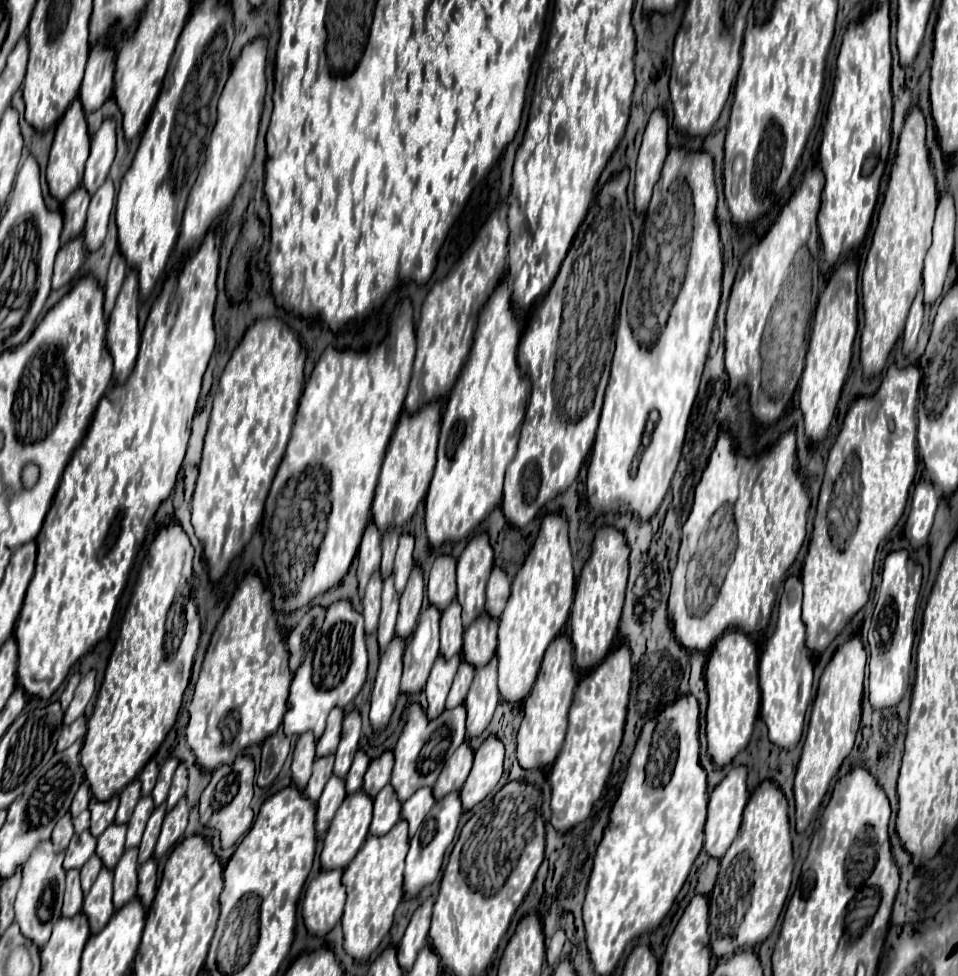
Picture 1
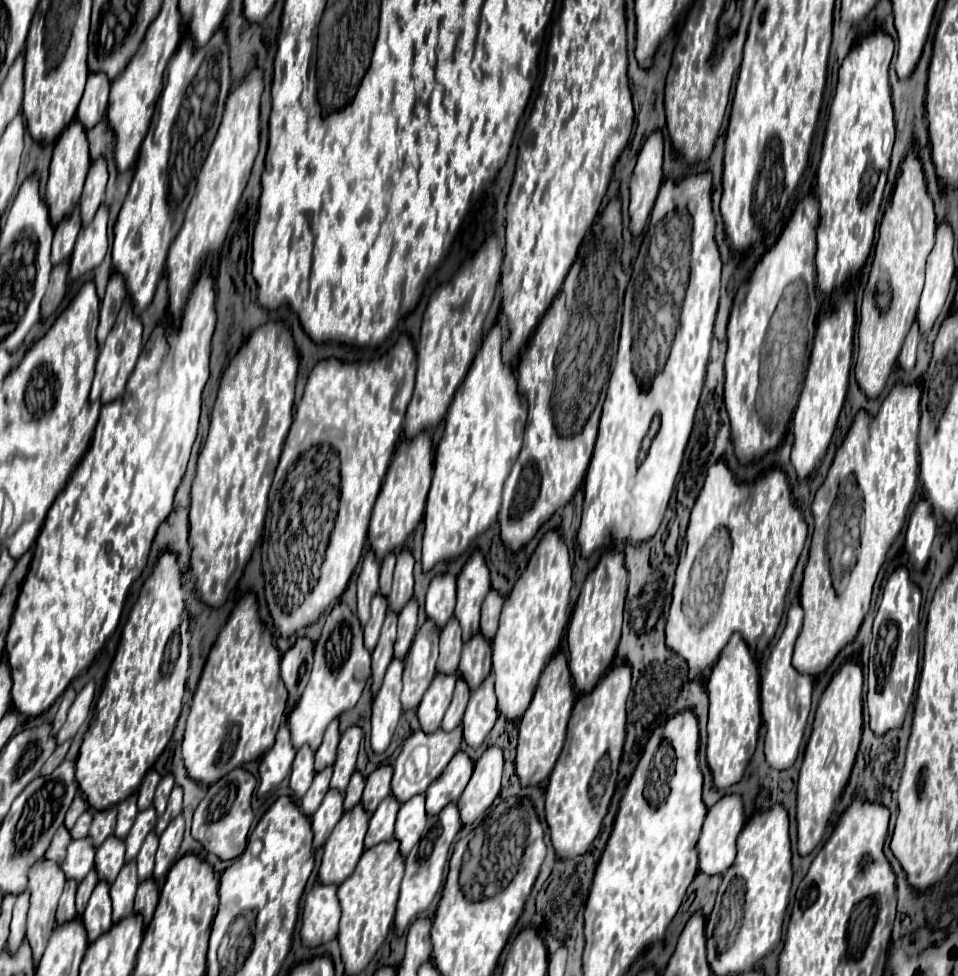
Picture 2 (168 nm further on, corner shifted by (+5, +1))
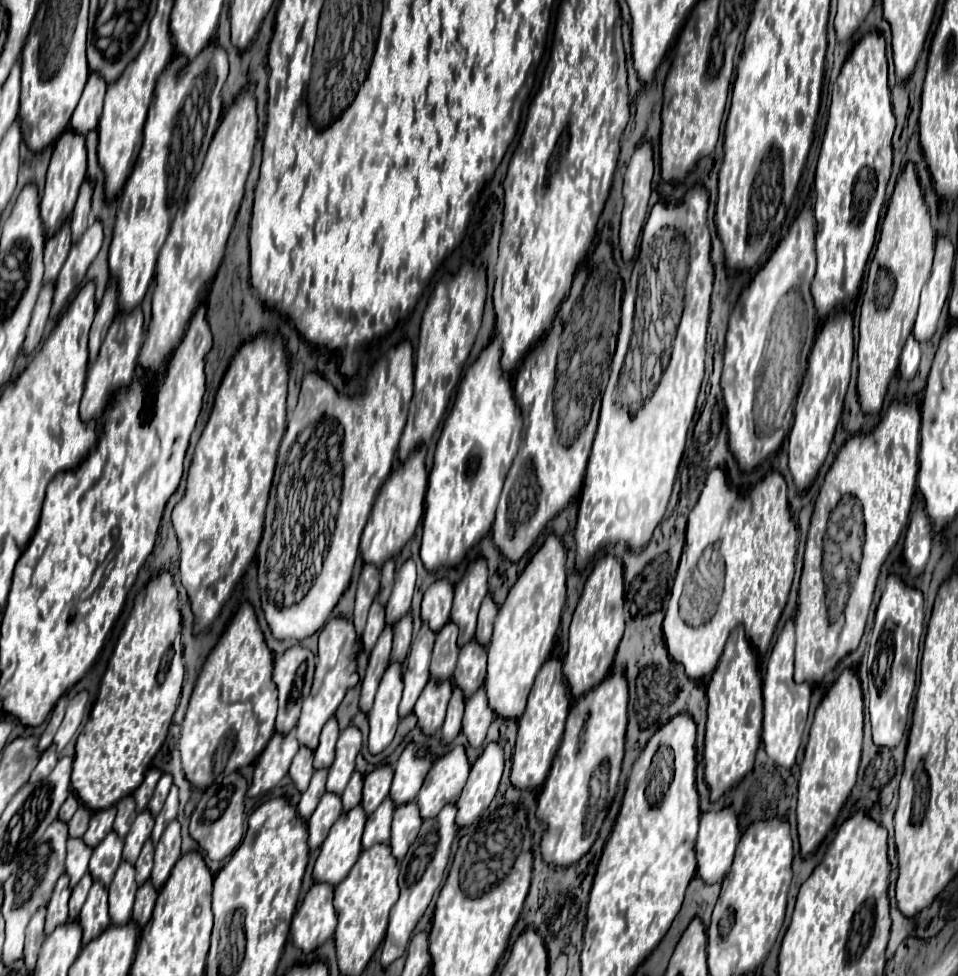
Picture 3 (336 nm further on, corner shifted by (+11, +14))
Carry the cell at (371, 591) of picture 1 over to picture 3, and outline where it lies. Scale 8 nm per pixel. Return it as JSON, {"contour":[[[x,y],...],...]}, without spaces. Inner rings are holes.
{"contour":[[[375,600],[371,610],[369,610],[369,618],[367,618],[367,626],[365,626],[365,632],[363,632],[363,648],[365,652],[371,652],[379,634],[383,632],[385,628],[385,608]]]}

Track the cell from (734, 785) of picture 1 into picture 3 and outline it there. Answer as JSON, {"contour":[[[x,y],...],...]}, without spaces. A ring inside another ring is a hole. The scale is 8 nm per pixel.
{"contour":[[[731,808],[701,816],[697,838],[697,876],[705,884],[723,882],[733,864],[733,854],[741,838],[737,816]]]}

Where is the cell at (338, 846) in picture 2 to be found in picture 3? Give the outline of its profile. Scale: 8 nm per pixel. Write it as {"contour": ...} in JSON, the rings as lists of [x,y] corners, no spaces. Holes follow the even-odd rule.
{"contour":[[[355,806],[353,810],[341,814],[321,846],[319,858],[313,868],[315,882],[337,886],[349,874],[363,850],[361,834],[365,820],[367,816],[361,806]]]}

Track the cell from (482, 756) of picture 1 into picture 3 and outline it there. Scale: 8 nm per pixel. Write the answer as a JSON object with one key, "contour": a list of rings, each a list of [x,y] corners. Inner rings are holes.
{"contour":[[[495,742],[487,744],[485,752],[473,764],[469,780],[457,800],[457,826],[471,826],[491,804],[497,794],[503,774],[503,748]]]}

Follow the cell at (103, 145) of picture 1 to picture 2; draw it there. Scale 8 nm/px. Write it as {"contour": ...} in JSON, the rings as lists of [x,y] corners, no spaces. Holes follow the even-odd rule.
{"contour":[[[97,157],[89,167],[83,195],[79,201],[83,225],[87,225],[93,219],[93,215],[95,215],[95,211],[103,199],[105,185],[107,185],[107,163],[105,163],[105,157]]]}

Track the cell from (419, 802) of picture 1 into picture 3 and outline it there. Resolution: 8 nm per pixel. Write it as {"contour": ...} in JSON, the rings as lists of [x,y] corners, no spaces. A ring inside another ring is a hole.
{"contour":[[[409,802],[405,806],[399,806],[393,814],[393,830],[391,830],[391,850],[397,860],[403,860],[409,846],[415,842],[419,828],[421,828],[421,816],[415,802]]]}

